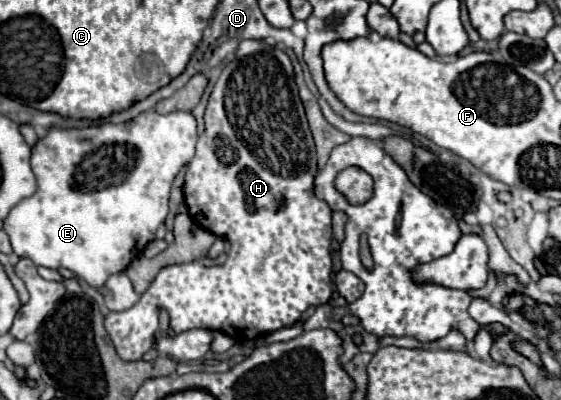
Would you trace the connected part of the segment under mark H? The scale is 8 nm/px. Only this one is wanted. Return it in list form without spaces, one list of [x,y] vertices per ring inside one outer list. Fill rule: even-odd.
[[[261,39],[243,41],[235,59],[225,65],[213,87],[205,111],[205,131],[197,141],[195,157],[187,165],[183,185],[191,219],[213,235],[227,239],[231,243],[229,257],[223,265],[211,267],[205,267],[199,261],[163,267],[151,287],[133,307],[107,313],[105,329],[119,357],[123,361],[141,361],[143,355],[153,347],[159,309],[169,313],[173,331],[203,327],[221,331],[235,341],[247,341],[293,325],[309,305],[325,305],[333,293],[329,285],[329,245],[333,235],[329,205],[319,201],[313,193],[315,173],[315,143],[305,119],[303,103],[299,99],[295,71],[289,55]]]

